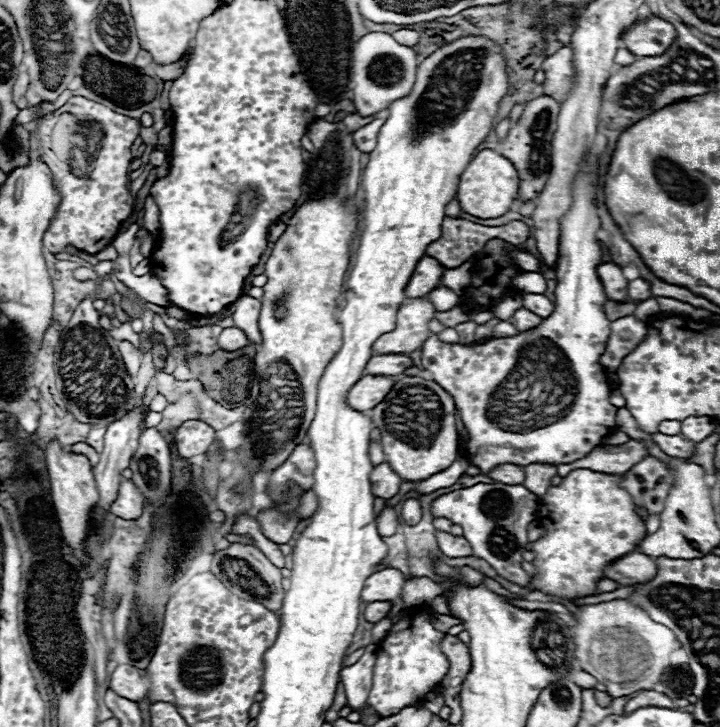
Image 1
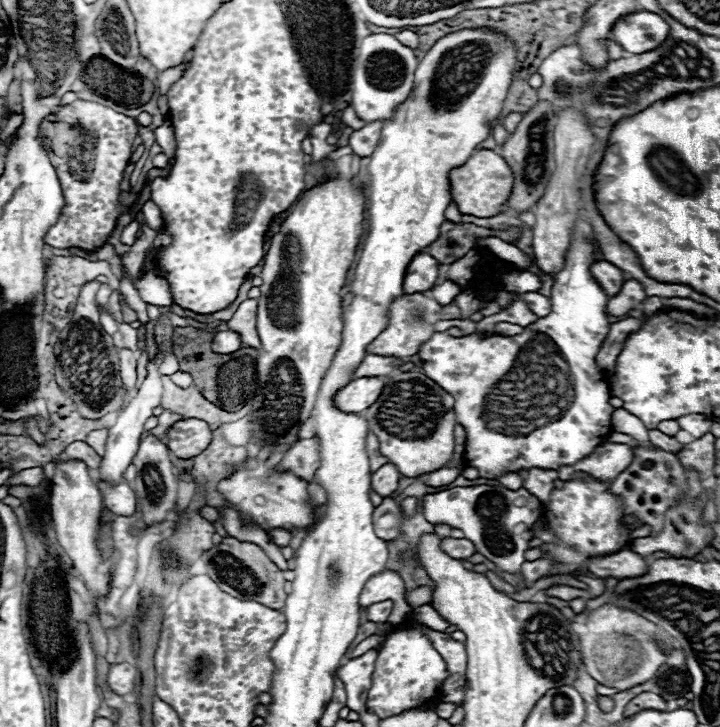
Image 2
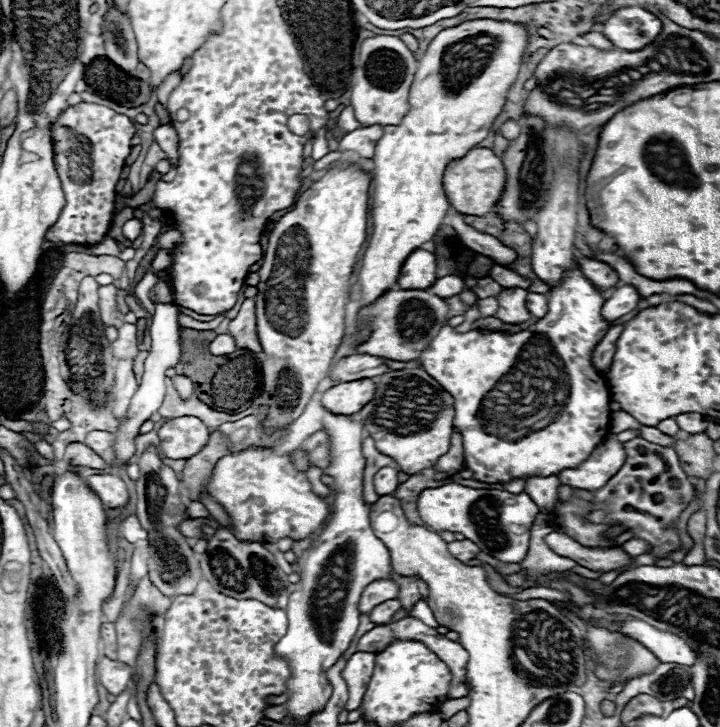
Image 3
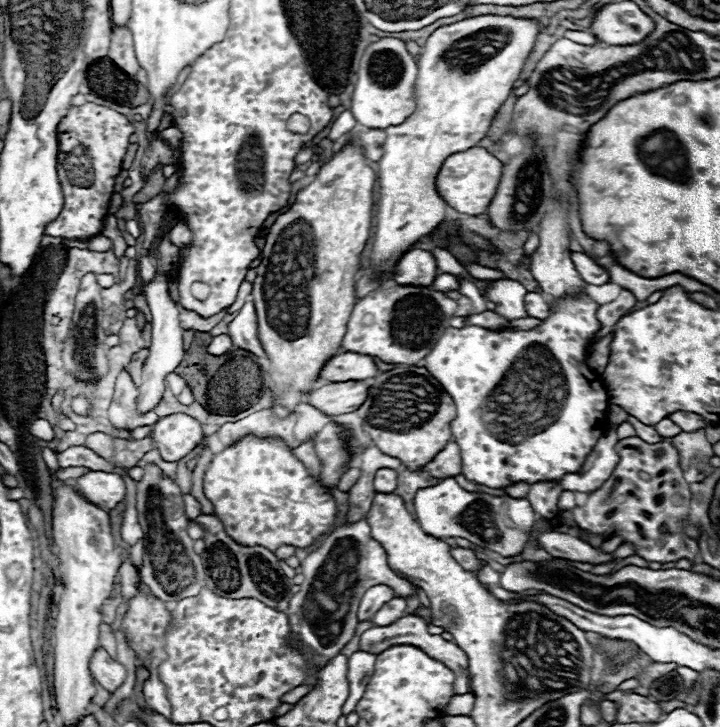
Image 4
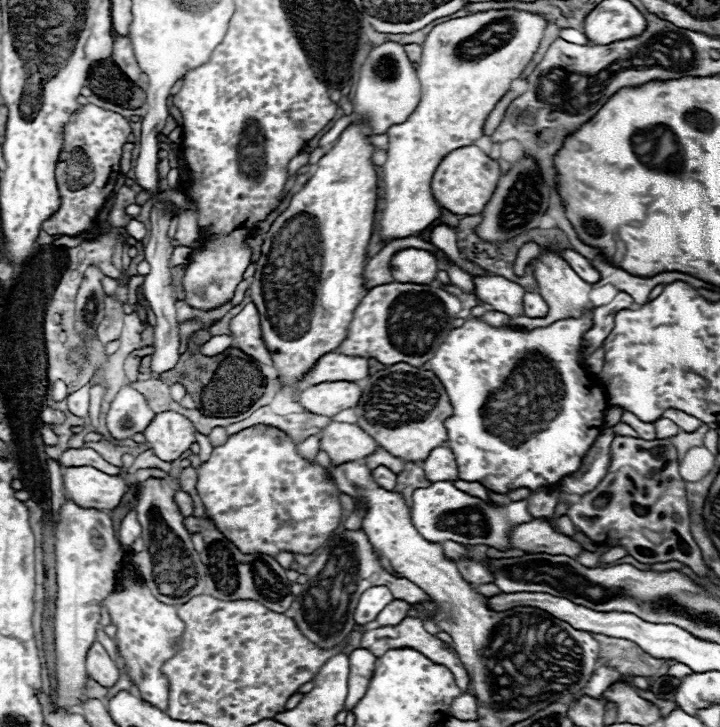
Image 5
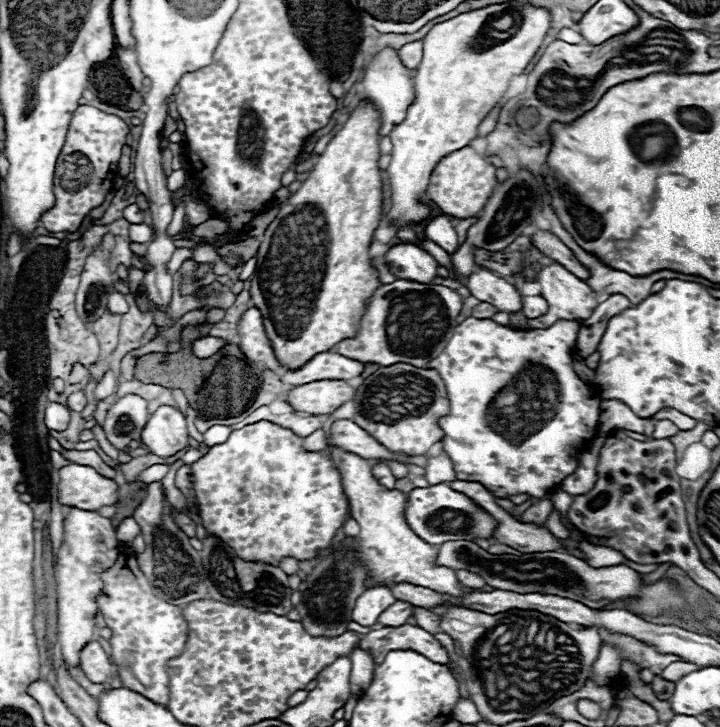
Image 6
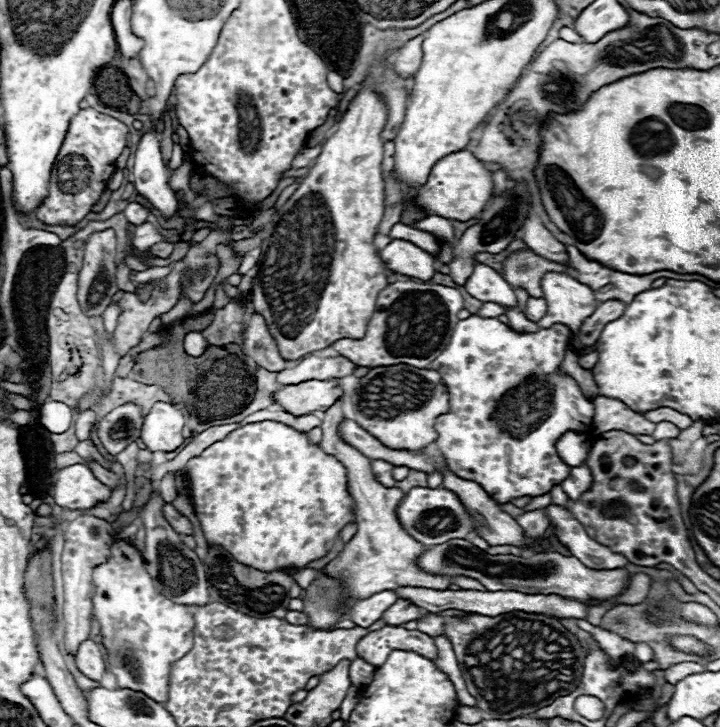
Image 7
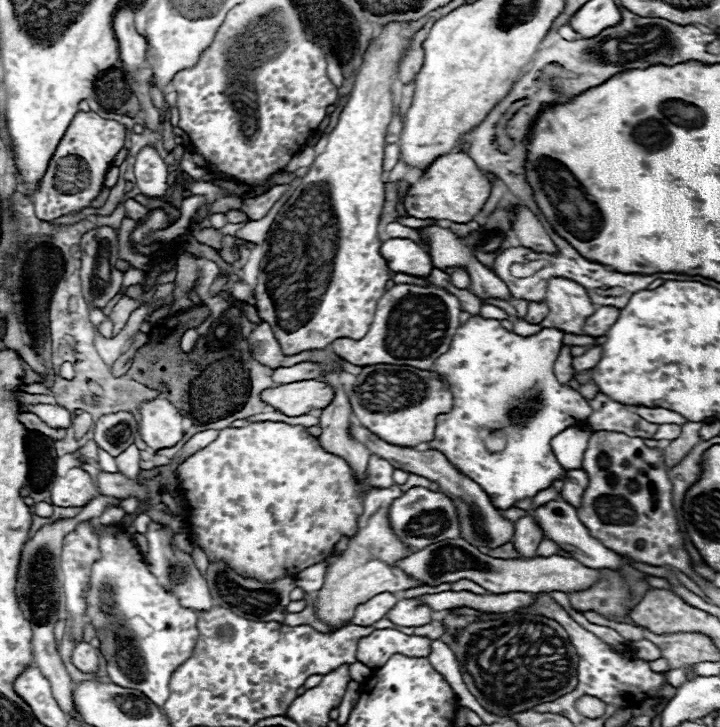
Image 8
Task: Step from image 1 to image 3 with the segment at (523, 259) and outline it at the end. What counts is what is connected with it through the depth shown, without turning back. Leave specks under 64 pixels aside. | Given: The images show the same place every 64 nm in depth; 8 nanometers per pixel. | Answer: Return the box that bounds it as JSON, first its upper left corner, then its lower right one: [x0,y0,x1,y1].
[450,212,516,264]

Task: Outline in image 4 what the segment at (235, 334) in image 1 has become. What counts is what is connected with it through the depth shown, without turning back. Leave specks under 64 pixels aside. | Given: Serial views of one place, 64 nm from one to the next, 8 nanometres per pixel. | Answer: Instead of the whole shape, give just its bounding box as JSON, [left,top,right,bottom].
[208,334,232,356]

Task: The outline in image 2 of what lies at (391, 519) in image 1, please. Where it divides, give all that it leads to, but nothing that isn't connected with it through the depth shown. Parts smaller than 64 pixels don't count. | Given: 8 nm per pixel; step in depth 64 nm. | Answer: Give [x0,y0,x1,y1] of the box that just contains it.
[374,498,402,540]

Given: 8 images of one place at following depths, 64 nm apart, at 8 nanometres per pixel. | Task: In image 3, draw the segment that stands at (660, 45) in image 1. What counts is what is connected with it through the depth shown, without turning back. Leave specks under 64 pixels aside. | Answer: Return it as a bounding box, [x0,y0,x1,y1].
[600,6,662,52]

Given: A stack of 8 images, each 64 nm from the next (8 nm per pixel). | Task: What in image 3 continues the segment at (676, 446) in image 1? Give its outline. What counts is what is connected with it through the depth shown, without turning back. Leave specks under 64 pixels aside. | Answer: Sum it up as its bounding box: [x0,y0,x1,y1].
[642,426,674,446]

